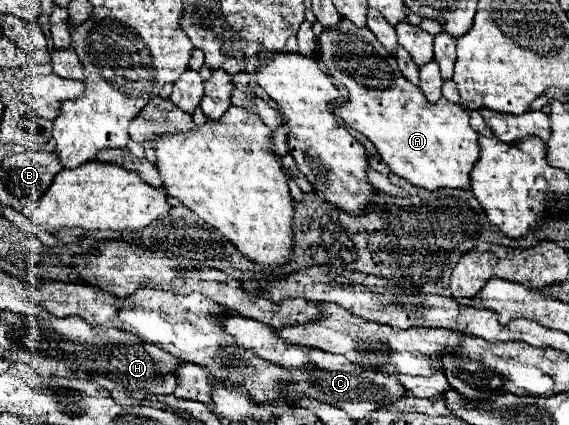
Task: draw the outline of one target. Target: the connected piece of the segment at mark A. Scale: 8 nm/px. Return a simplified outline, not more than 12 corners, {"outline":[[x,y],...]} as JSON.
{"outline":[[340,16],[318,60],[410,184],[470,188],[468,110],[428,102],[366,26]]}

